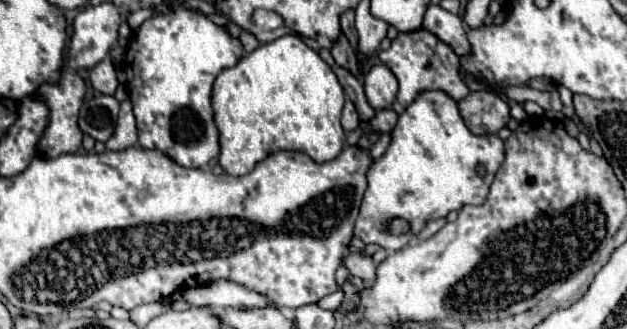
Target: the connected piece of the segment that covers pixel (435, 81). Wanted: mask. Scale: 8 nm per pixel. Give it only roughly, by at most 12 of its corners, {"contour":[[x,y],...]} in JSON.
{"contour":[[424,28],[378,52],[400,84],[402,114],[422,90],[470,94],[458,54]]}

